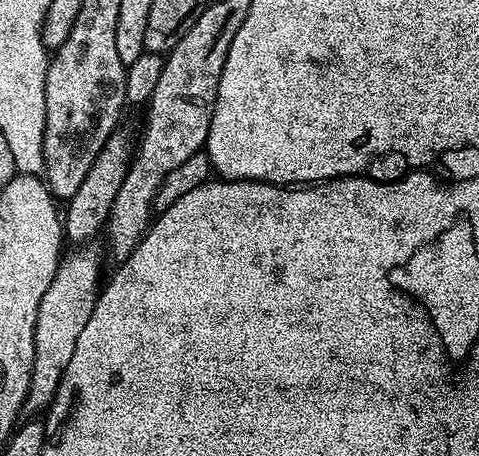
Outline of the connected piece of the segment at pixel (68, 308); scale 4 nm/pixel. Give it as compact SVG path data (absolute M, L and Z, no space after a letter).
M77 248L74 249L77 250L74 254L66 253L62 257L51 280L51 288L47 288L47 292L43 292L43 300L39 300L35 324L35 360L29 394L25 398L26 411L44 411L52 403L63 372L67 364L71 364L71 355L75 353L75 340L79 332L83 332L87 320L91 320L91 312L97 307L99 283L102 281L101 258L89 249L93 248Z

